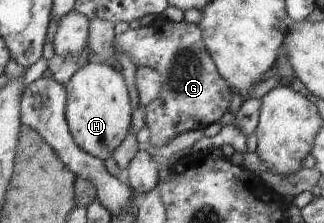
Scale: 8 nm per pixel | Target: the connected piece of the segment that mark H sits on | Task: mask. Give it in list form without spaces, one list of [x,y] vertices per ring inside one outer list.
[[[88,63],[78,69],[68,84],[65,118],[77,147],[102,161],[111,157],[127,136],[131,122],[131,99],[120,69],[103,63]]]

